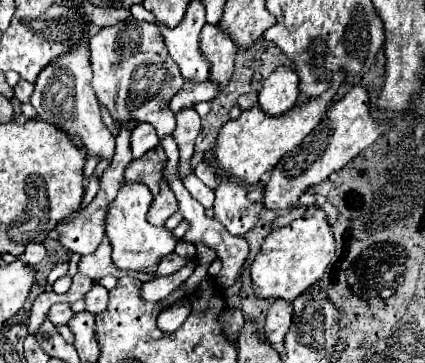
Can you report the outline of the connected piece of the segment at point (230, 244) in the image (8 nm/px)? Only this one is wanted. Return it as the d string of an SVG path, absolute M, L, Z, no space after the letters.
M166 136L166 138L162 140L162 148L164 148L164 152L168 154L168 162L166 162L166 168L164 168L164 180L170 184L172 192L176 194L178 204L180 204L180 212L182 212L184 218L190 222L190 228L188 228L188 232L184 234L184 240L186 240L186 242L192 242L192 244L202 242L202 244L214 248L214 250L218 252L218 258L224 262L224 270L220 270L220 274L218 274L218 278L216 278L216 280L218 280L218 286L232 286L232 284L240 278L240 274L242 274L242 270L244 270L244 264L246 264L246 258L248 258L248 242L246 242L244 238L240 238L240 236L232 236L216 218L208 218L208 216L204 214L204 206L202 206L198 200L194 200L194 198L190 196L190 192L184 188L182 178L178 178L180 152L178 152L178 144L174 142L172 136Z

